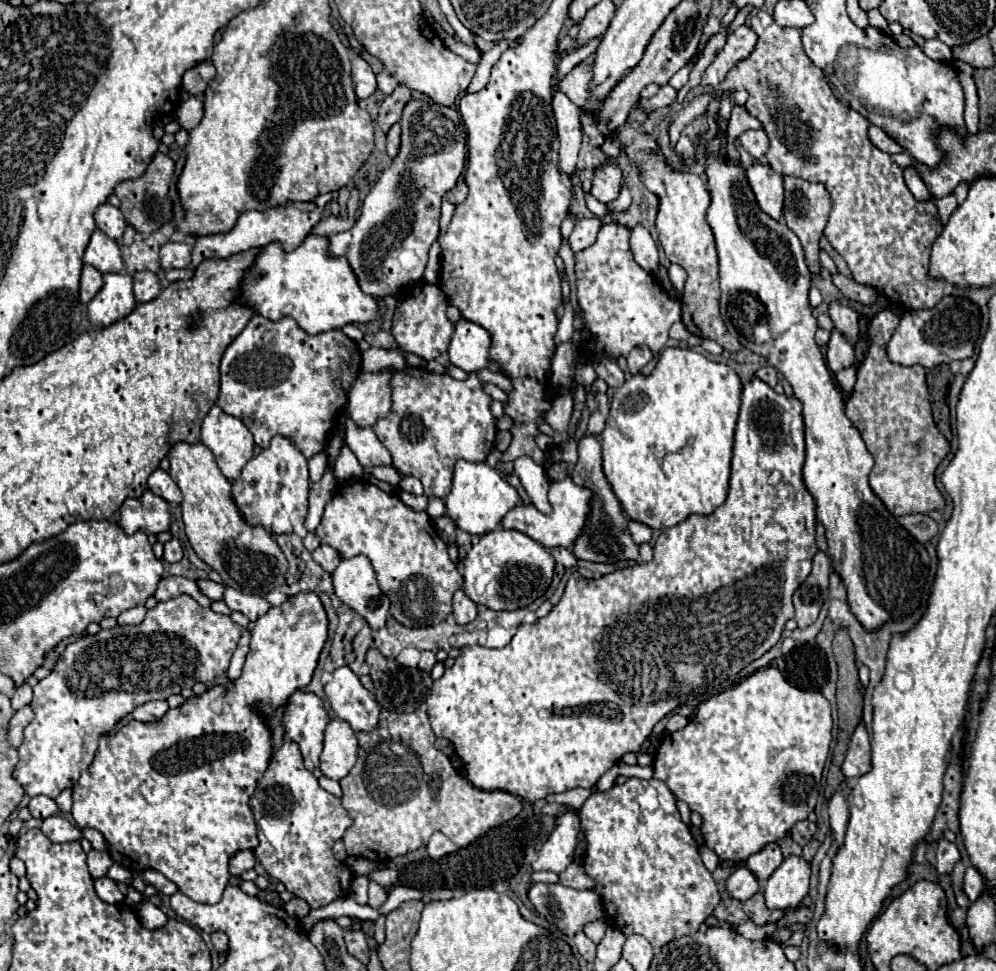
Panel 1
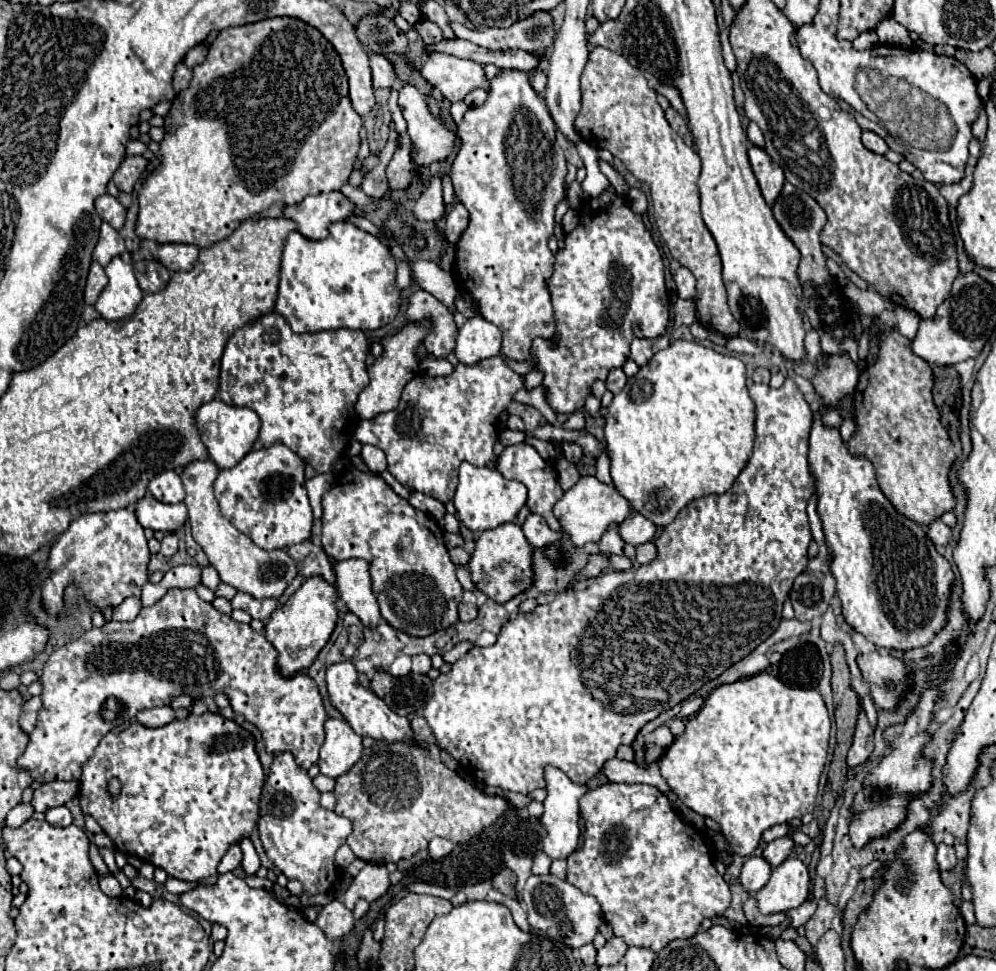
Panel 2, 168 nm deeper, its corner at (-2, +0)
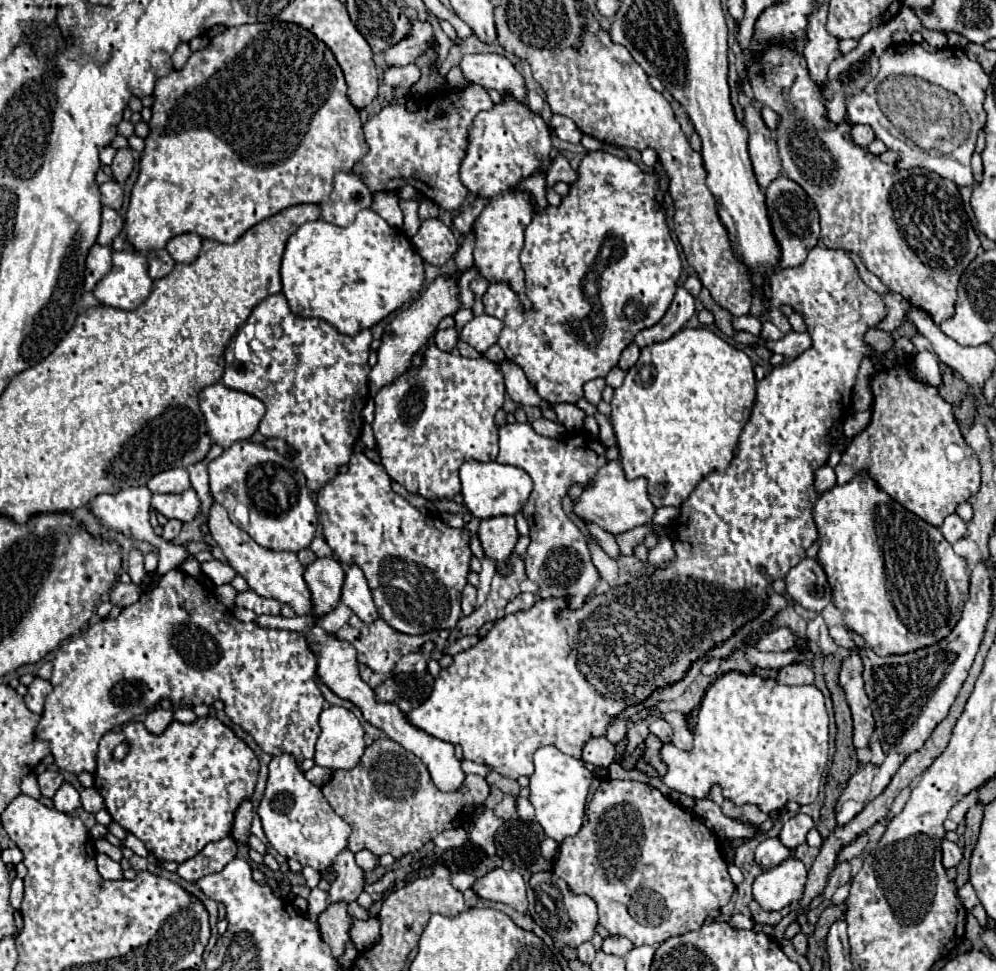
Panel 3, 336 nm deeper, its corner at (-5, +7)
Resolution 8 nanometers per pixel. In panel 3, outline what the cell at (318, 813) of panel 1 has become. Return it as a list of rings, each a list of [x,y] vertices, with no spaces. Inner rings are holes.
[[[275,756],[269,762],[269,778],[259,802],[259,818],[269,844],[279,854],[295,858],[317,872],[323,872],[333,864],[337,854],[347,848],[347,838],[351,834],[349,824],[333,812],[329,802],[321,796],[321,790],[303,776],[291,756]]]

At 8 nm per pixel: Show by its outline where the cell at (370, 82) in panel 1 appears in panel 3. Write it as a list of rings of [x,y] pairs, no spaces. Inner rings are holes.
[[[411,20],[411,32],[397,42],[393,48],[389,48],[389,52],[385,52],[385,64],[397,64],[397,66],[405,66],[415,62],[423,52],[427,52],[431,48],[431,44],[435,42],[435,34],[429,22],[421,22],[421,20]]]

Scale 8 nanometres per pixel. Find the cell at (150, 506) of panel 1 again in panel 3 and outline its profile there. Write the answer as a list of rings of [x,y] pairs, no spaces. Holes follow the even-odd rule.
[[[193,488],[183,494],[153,494],[151,506],[165,518],[177,518],[181,522],[191,522],[201,510],[201,502]]]

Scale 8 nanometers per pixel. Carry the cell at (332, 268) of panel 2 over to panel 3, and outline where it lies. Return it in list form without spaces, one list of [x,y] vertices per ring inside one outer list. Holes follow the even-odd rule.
[[[371,208],[361,210],[355,222],[347,228],[329,224],[325,220],[305,222],[287,240],[287,248],[281,264],[283,294],[293,314],[303,318],[321,318],[333,324],[345,336],[357,336],[361,330],[375,326],[391,312],[417,298],[425,280],[423,258],[413,248],[409,236],[401,228],[389,226]]]

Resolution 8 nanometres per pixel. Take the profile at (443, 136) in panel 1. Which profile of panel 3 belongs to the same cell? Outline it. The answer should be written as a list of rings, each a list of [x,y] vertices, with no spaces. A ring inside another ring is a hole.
[[[407,64],[407,66],[387,66],[387,68],[385,68],[383,80],[385,80],[385,84],[389,84],[389,86],[393,86],[393,88],[401,86],[401,88],[409,90],[409,88],[419,80],[419,76],[421,76],[421,74],[419,74],[417,64]]]

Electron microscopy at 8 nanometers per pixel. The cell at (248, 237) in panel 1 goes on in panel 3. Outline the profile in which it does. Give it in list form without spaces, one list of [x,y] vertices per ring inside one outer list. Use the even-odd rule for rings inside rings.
[[[337,172],[333,192],[329,200],[321,204],[321,220],[337,226],[349,226],[359,210],[371,206],[371,200],[373,194],[363,182],[361,174]]]

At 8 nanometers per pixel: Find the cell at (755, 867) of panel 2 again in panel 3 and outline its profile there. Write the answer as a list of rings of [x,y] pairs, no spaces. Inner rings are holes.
[[[767,838],[763,840],[755,850],[755,862],[763,868],[773,868],[785,862],[791,856],[791,850],[781,844],[779,838]]]

